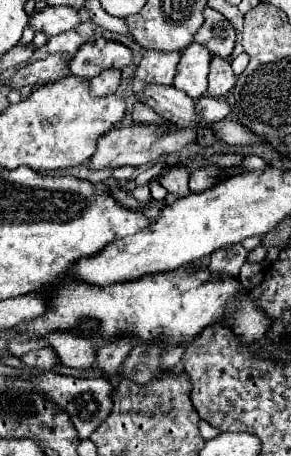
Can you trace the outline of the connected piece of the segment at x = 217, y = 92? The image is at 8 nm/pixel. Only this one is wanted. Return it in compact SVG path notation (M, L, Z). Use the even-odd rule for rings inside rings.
M213 56L207 94L213 98L227 98L227 94L233 90L233 86L235 86L235 74L233 74L229 62Z

